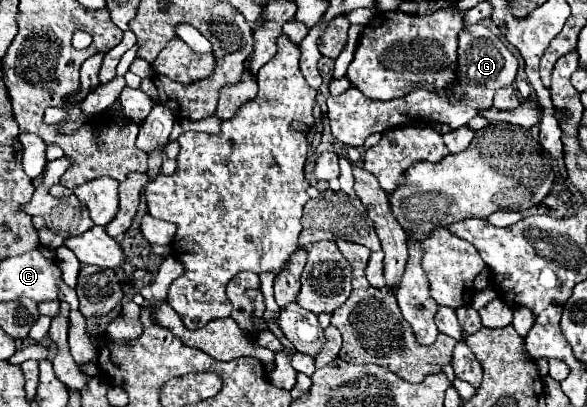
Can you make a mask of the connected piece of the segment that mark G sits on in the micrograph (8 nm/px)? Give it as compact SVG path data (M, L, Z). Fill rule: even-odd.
M480 23L468 25L460 31L460 45L458 45L458 87L454 89L458 97L414 89L402 99L372 101L358 89L350 87L342 95L328 97L326 101L332 135L346 145L362 147L368 135L382 133L386 129L400 125L430 125L432 121L442 121L448 123L452 129L458 129L466 125L472 117L480 115L482 109L492 107L494 93L504 85L512 85L516 73L518 73L518 59L508 51L502 39Z

